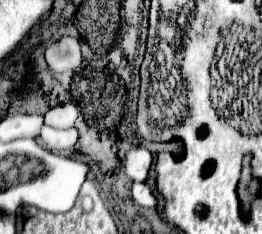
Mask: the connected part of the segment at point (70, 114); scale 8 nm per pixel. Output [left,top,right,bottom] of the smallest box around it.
[45,102,79,128]

